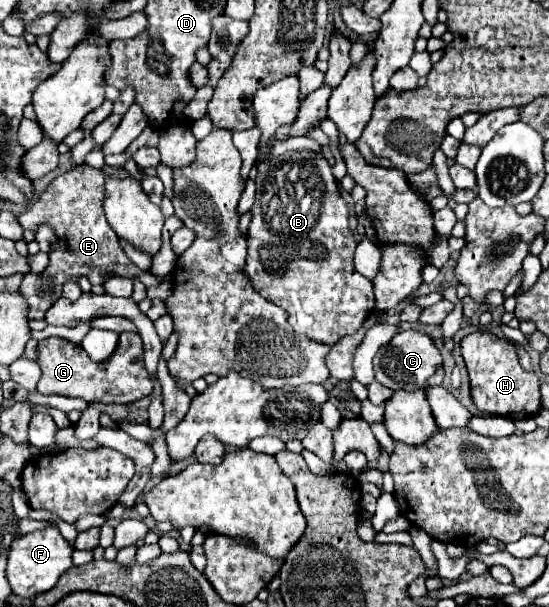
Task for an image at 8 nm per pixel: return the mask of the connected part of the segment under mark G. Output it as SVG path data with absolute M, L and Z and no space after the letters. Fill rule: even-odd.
M134 331L120 333L118 347L110 361L94 363L84 353L84 349L74 347L70 341L60 337L48 337L38 341L38 365L42 369L42 379L38 381L38 393L44 395L66 395L80 397L86 401L100 403L132 403L142 397L148 397L152 391L152 383L148 371L144 367L142 357L142 341Z

